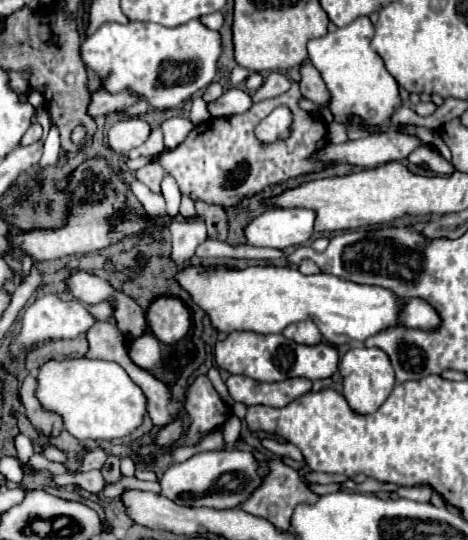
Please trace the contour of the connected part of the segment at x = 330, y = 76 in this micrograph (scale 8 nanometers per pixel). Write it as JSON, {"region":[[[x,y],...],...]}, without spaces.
{"region":[[[357,17],[347,27],[337,27],[337,30],[335,27],[332,27],[327,35],[311,39],[307,43],[309,59],[317,67],[317,71],[321,73],[325,85],[329,87],[329,103],[325,107],[331,111],[335,121],[343,123],[345,127],[349,127],[349,123],[345,123],[345,115],[361,115],[361,119],[365,119],[365,123],[383,125],[383,123],[393,119],[397,107],[401,105],[401,95],[399,95],[397,81],[393,79],[393,75],[389,75],[389,71],[385,69],[383,61],[371,49],[373,35],[375,35],[375,29],[373,29],[373,23],[369,21],[369,17]]]}

